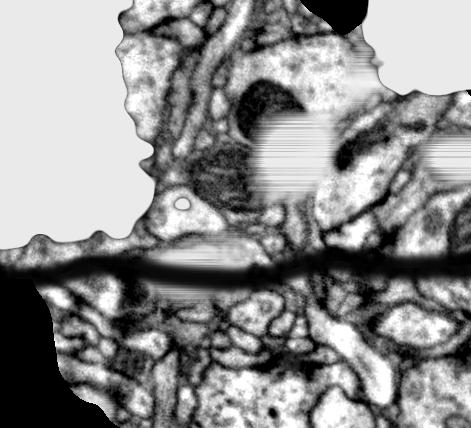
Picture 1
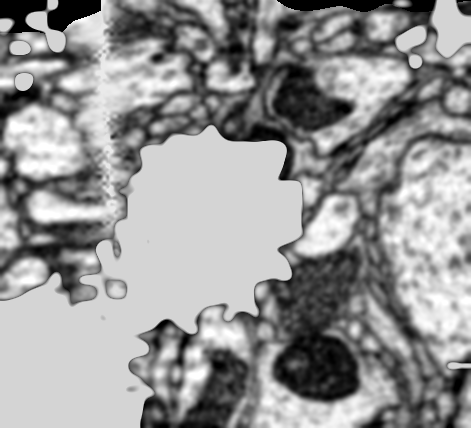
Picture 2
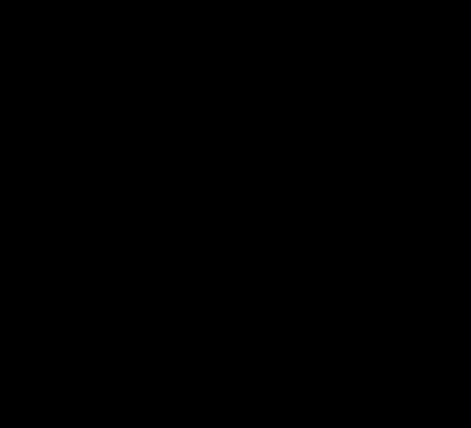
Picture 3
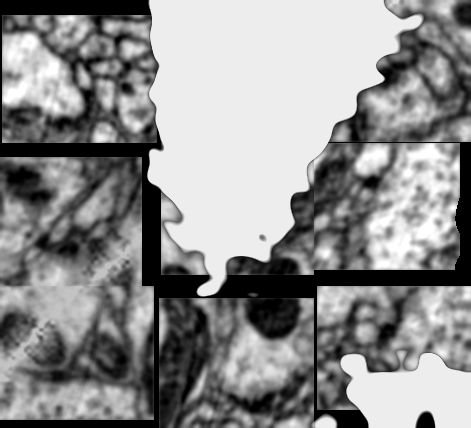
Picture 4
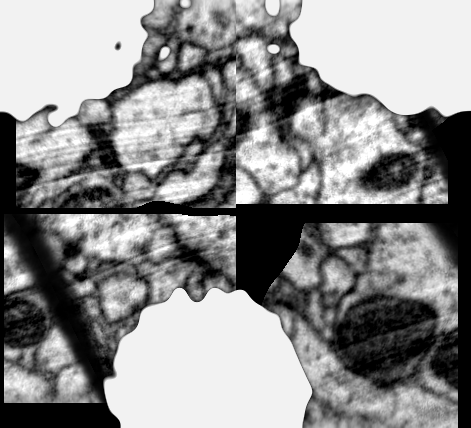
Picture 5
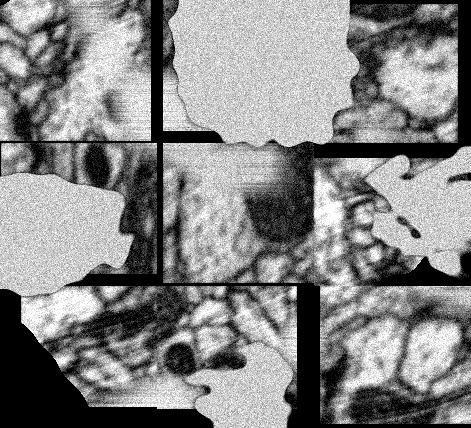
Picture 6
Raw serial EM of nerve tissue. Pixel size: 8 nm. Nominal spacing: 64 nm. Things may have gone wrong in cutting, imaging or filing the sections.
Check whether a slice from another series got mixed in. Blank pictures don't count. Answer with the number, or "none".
none

